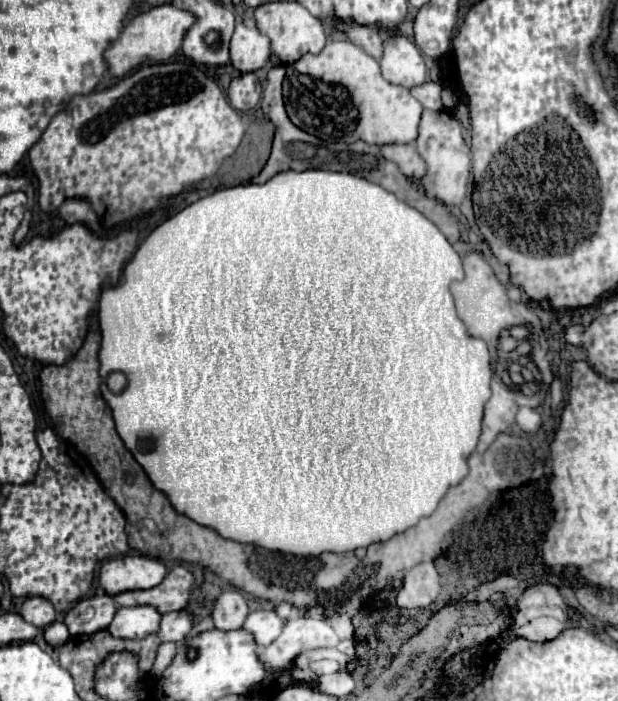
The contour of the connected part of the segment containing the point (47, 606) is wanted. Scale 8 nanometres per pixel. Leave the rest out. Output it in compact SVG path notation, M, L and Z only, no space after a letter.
M28 597L22 605L22 611L20 615L28 621L28 623L34 623L36 627L44 629L46 625L54 623L56 619L56 611L54 611L54 605L44 599L44 597Z

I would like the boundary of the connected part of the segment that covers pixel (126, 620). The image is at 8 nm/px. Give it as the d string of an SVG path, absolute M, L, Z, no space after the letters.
M140 605L140 607L120 607L116 611L114 621L110 623L108 631L114 637L124 639L144 639L152 633L160 631L162 615L152 605Z

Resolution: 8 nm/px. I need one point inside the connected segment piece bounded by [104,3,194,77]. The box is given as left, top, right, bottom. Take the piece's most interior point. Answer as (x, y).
(153, 37)

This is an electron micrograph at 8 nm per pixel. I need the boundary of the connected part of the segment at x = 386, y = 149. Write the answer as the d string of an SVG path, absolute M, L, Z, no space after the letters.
M414 143L382 145L380 151L382 151L382 155L386 155L388 161L396 163L400 173L404 173L408 179L422 179L422 175L426 173L426 163L418 155Z

